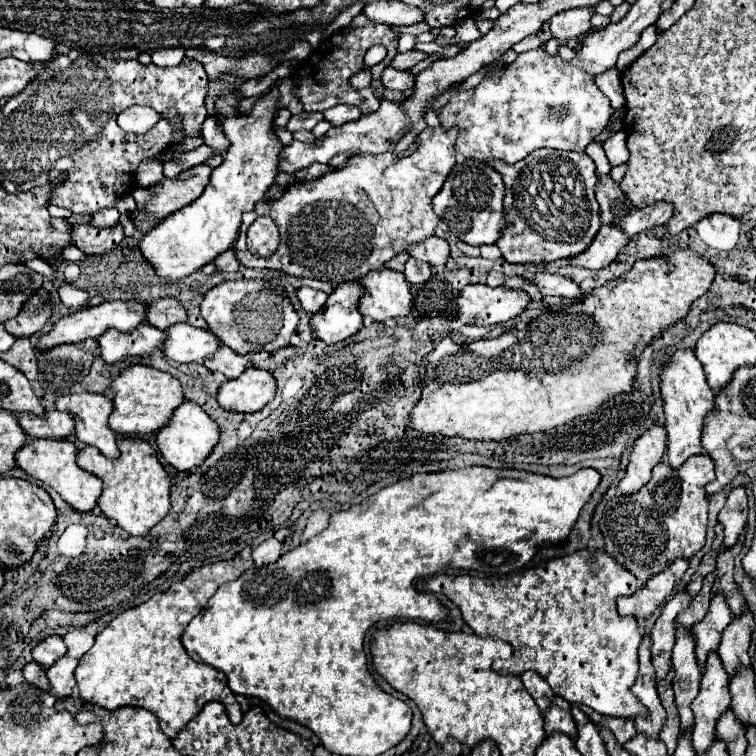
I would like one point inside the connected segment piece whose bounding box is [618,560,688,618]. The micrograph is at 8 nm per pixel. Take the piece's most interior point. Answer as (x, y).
(641, 604)

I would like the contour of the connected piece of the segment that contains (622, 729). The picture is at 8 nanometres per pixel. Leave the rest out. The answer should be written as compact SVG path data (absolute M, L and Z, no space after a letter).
M580 706L580 710L598 726L598 728L608 728L618 744L626 744L628 740L632 740L636 736L636 728L634 728L634 720L624 720L624 718L608 718L608 716L600 716L598 712L594 712L592 708L586 708L586 706Z

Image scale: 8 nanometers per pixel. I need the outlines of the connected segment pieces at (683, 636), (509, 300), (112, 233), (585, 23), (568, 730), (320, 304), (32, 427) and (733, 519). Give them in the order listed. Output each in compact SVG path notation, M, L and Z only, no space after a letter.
M684 628L676 630L676 644L672 648L672 666L674 666L674 696L678 704L678 714L682 722L682 732L692 732L694 712L690 704L700 692L700 672L694 656L694 638Z
M470 284L458 296L458 318L464 324L494 326L520 316L530 304L530 296L516 288L490 288L486 284Z
M92 224L74 226L74 244L86 254L104 254L114 250L122 240L122 224L96 228Z
M576 8L570 12L558 12L550 18L550 32L552 38L560 42L560 46L568 44L568 40L584 36L592 26L590 26L590 8Z
M556 696L552 700L552 706L544 712L544 730L546 734L556 734L556 732L562 732L570 738L576 738L578 732L576 732L576 724L574 724L574 718L572 718L572 706L562 700L560 696Z
M304 286L304 288L298 290L298 300L308 314L316 314L324 308L324 304L328 300L328 294L322 292L322 290L312 290L312 288Z
M50 410L42 418L28 412L18 412L18 424L28 436L38 438L68 438L74 432L72 416L60 410Z
M740 486L740 488L730 490L728 500L718 514L718 522L724 526L724 534L726 534L720 552L728 550L732 544L736 544L738 536L746 528L746 516L748 516L748 500L746 500L744 488Z

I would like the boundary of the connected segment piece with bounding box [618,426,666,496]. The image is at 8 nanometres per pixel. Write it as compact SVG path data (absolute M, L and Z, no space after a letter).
M652 426L634 444L626 476L618 484L620 492L628 496L638 492L650 480L652 468L658 462L662 462L664 452L666 452L666 428Z

